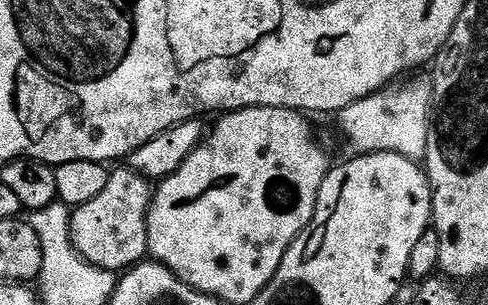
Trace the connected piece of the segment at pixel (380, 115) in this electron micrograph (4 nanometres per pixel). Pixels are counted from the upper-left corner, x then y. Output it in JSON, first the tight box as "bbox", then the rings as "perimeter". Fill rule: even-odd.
{"bbox":[336,79,434,161],"perimeter":[[[429,79],[401,84],[373,92],[368,98],[352,102],[352,106],[344,106],[336,113],[336,120],[347,142],[355,148],[355,153],[391,152],[409,160],[425,161],[434,107],[434,86]]]}

